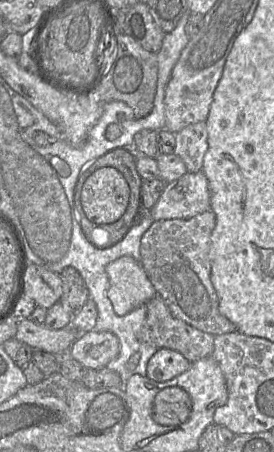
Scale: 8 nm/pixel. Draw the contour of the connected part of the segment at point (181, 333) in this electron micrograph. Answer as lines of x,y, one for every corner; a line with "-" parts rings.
157,294
146,304
146,317
137,334
140,342
160,348
169,348
181,353
189,362
193,363
204,357
211,356
215,336
176,318
171,313
163,298

